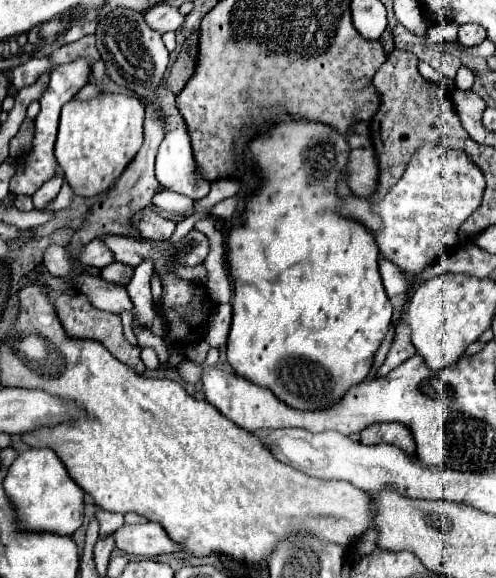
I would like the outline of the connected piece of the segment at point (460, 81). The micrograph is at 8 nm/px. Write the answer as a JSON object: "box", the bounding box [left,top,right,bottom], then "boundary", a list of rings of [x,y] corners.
{"box":[455,67,475,91],"boundary":[[[461,67],[461,69],[457,71],[457,77],[455,77],[455,89],[459,89],[459,91],[469,91],[471,85],[473,85],[473,79],[475,79],[473,71],[469,71],[467,67]]]}

